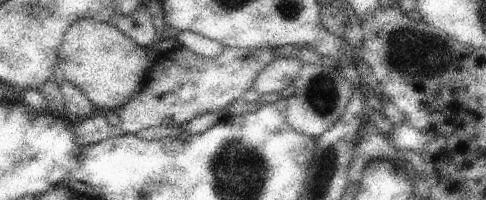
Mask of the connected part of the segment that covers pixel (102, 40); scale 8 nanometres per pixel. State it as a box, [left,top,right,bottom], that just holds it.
[58,19,150,113]

